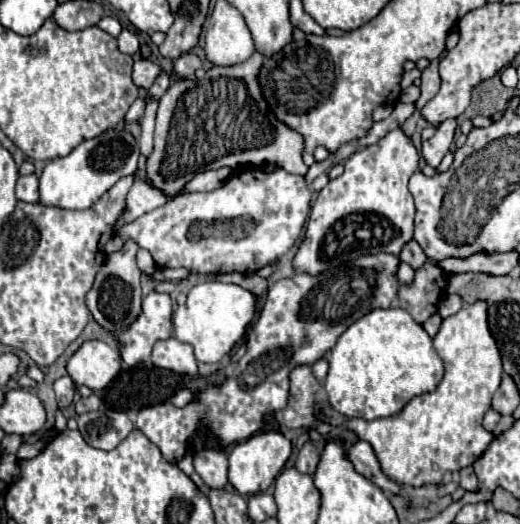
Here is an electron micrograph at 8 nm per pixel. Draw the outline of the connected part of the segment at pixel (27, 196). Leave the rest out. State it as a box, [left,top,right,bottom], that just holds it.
[16,175,38,203]

